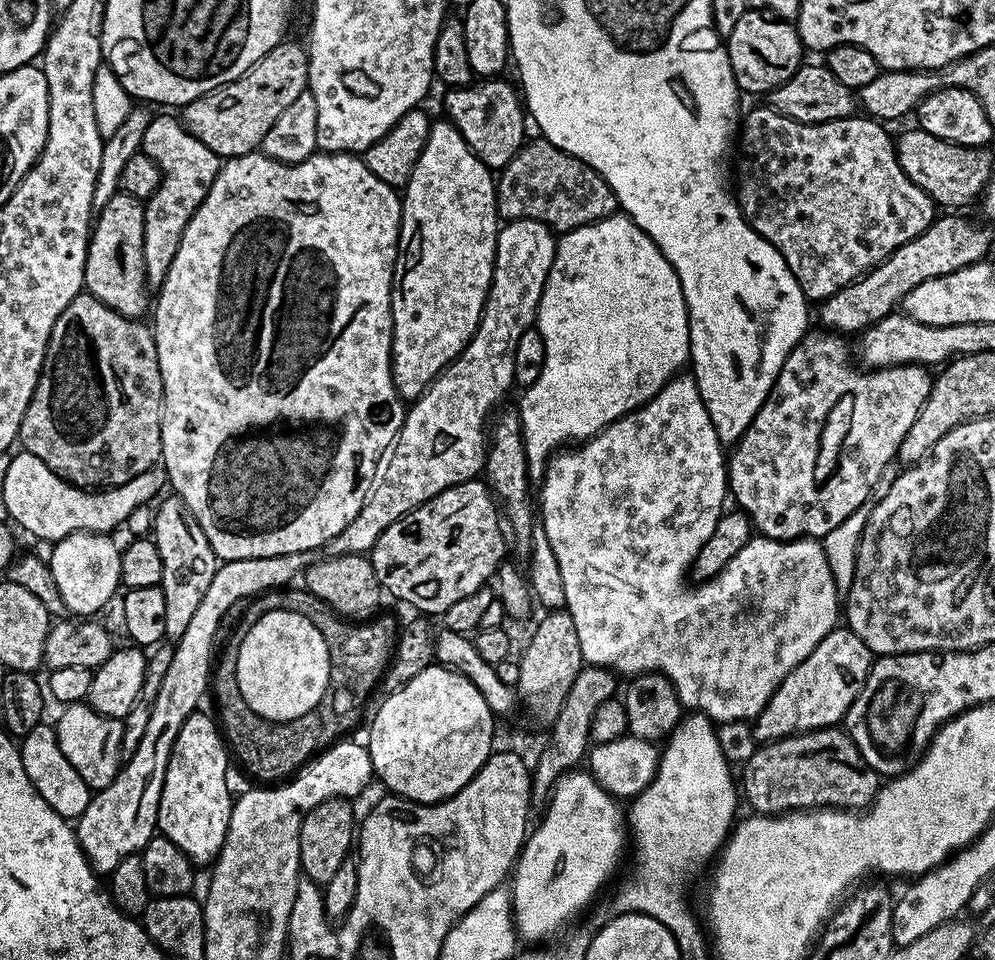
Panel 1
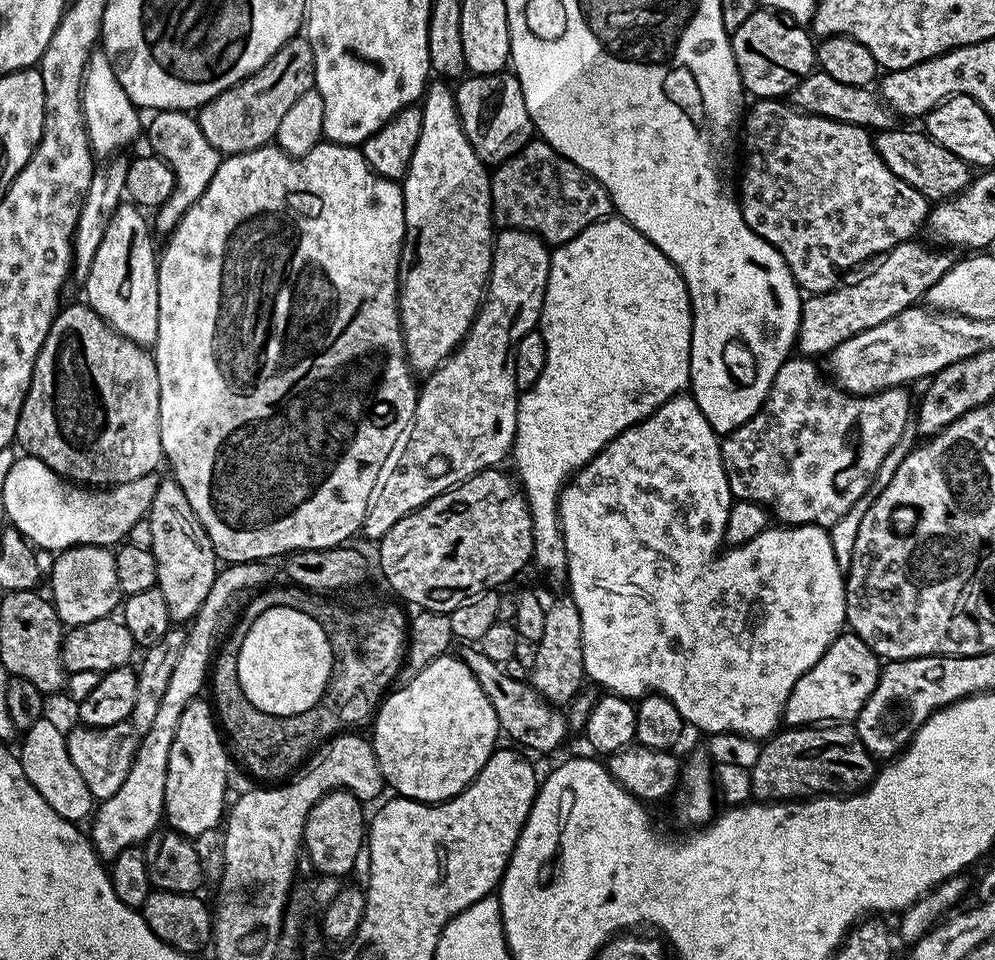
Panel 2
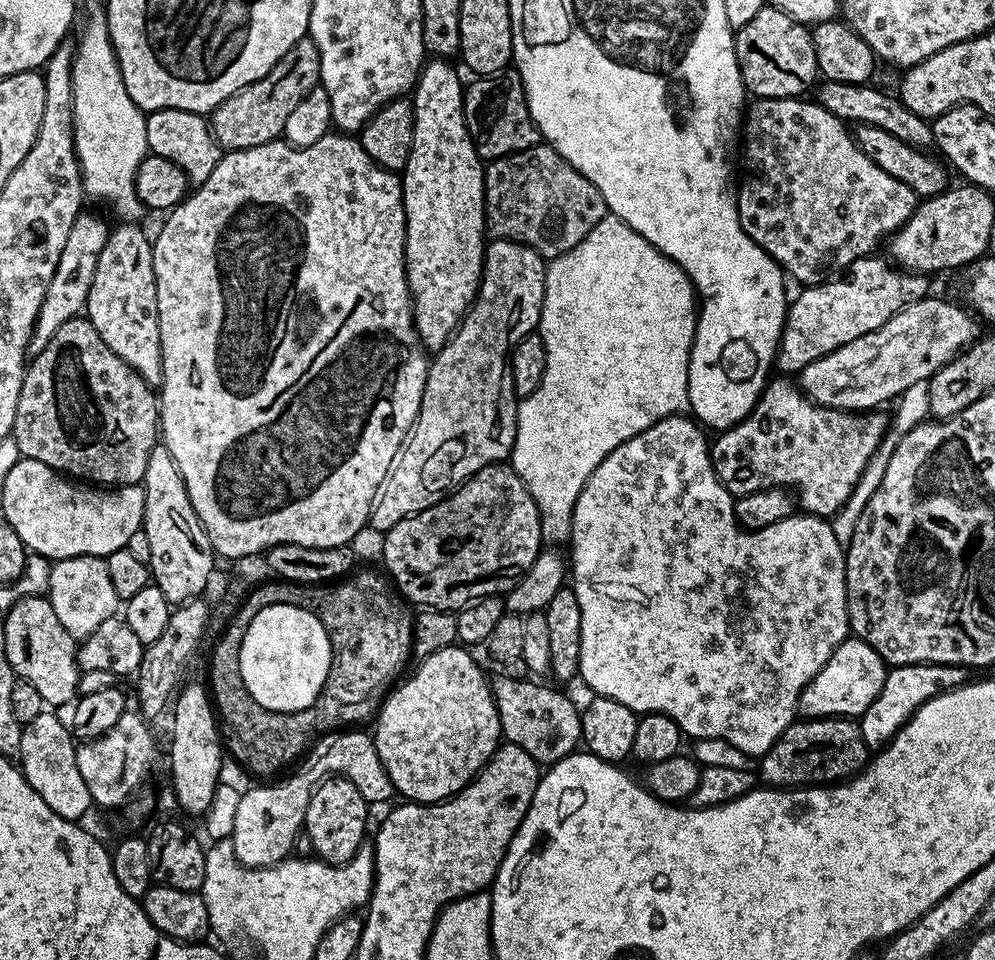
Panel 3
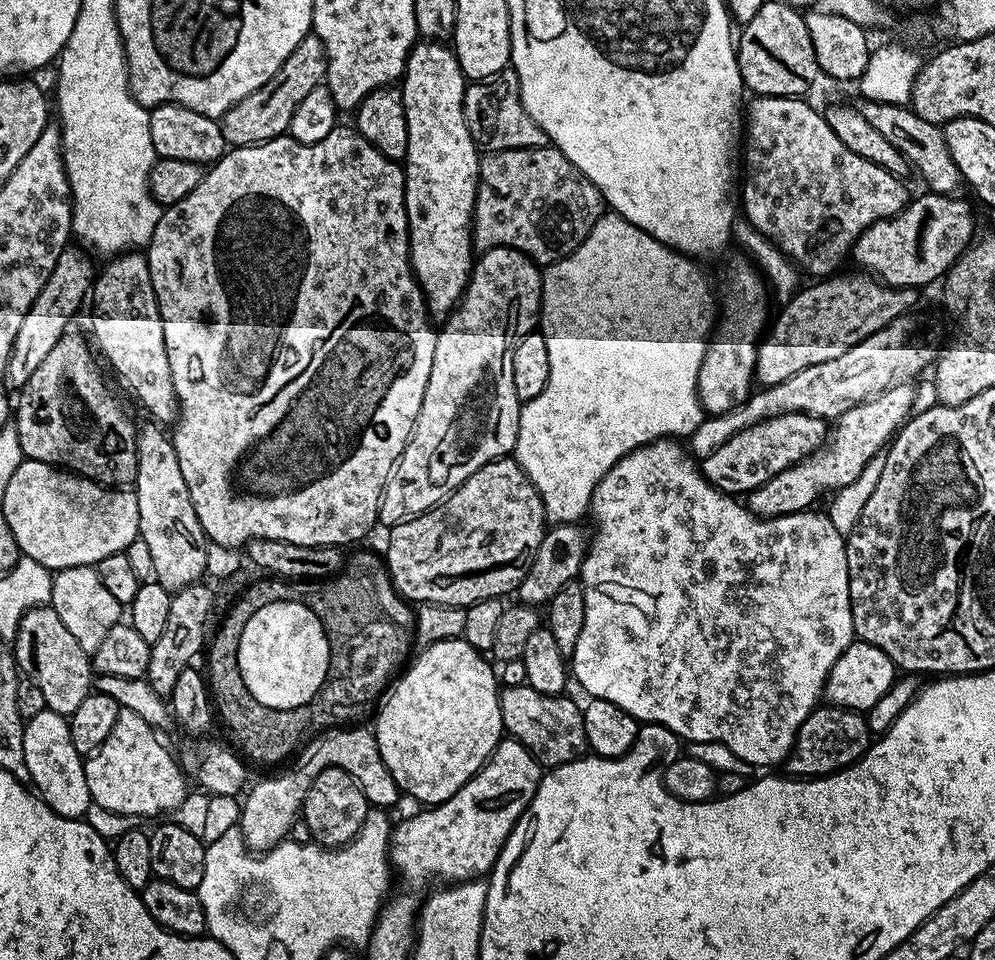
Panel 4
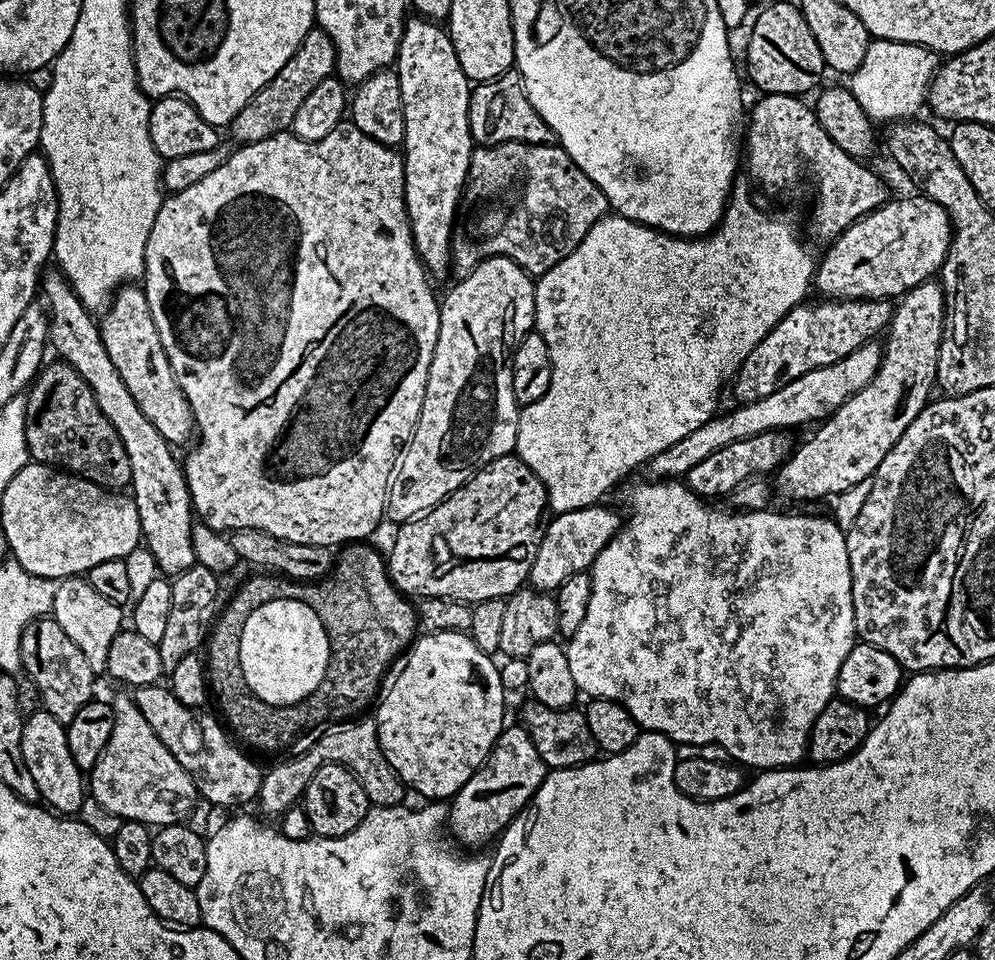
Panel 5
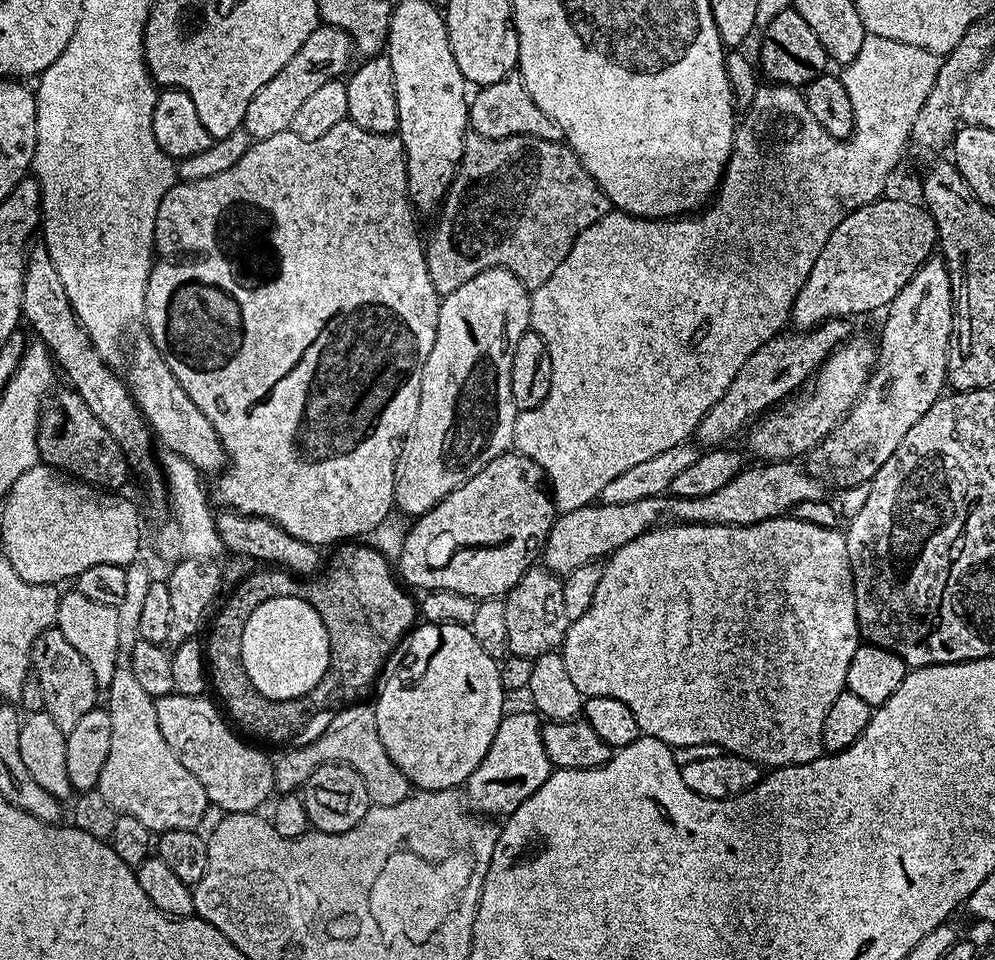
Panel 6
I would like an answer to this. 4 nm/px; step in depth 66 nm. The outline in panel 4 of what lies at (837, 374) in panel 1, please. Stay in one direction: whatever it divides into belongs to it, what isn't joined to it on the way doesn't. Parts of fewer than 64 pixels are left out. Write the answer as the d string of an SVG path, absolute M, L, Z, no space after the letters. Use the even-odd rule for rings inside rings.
M787 412L781 416L771 416L769 420L758 422L722 442L714 454L703 457L702 471L704 477L719 492L729 494L747 494L762 486L774 474L799 464L801 460L817 452L828 439L830 428L817 416L807 416L801 412Z

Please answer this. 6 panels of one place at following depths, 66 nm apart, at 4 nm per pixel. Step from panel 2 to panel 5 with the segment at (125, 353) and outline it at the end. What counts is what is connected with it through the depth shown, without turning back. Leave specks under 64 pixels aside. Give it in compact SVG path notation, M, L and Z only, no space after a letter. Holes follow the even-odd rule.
M63 362L45 363L26 392L24 433L29 457L38 464L50 464L83 480L109 490L124 490L131 485L130 458L110 426L88 384Z

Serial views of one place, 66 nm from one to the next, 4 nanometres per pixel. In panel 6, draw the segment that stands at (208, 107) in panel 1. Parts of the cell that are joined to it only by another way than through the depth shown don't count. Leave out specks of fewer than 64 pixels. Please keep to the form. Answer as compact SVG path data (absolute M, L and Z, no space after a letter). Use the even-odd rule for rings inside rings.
M321 23L312 31L310 38L298 46L298 54L294 54L294 58L290 58L290 62L286 62L286 66L282 66L282 70L278 70L278 74L274 74L274 78L270 78L270 82L266 82L266 86L262 86L254 98L250 98L243 128L252 135L253 141L274 138L274 134L289 131L294 122L294 113L306 103L306 98L313 96L325 82L341 79L353 63L352 56L352 39L333 24Z

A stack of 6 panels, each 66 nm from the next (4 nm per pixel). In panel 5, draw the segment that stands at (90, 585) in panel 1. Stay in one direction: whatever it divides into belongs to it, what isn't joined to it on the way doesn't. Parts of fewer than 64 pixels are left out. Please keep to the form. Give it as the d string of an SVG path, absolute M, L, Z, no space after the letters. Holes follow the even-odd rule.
M83 575L67 577L56 585L51 615L58 626L66 630L70 642L74 642L74 646L78 646L82 654L86 654L86 662L90 662L93 673L103 673L108 667L110 642L114 642L114 638L122 630L123 624L120 623L123 620L125 623L126 620L125 613L123 616L120 612L123 612L121 605L110 602L110 598L102 598L102 594L98 594L98 590L94 590L94 586L90 586Z

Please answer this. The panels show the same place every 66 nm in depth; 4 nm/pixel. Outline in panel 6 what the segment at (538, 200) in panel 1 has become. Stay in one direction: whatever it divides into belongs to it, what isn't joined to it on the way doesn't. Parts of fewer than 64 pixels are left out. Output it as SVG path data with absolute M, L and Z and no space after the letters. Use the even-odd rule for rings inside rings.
M469 131L464 138L464 153L460 159L460 165L456 167L452 185L449 186L448 193L444 195L444 203L438 209L440 236L436 232L426 236L424 257L430 274L430 282L434 282L434 290L440 293L441 297L445 297L454 290L458 290L458 286L462 286L462 282L474 278L474 274L482 274L482 270L505 268L510 270L510 274L517 276L525 288L534 290L538 286L542 286L542 282L546 282L546 278L550 278L550 274L554 274L554 270L558 270L558 265L562 262L562 258L566 258L566 254L570 254L570 250L574 246L576 239L582 234L582 230L594 226L594 222L598 222L608 211L610 211L608 195L600 189L596 179L588 173L586 166L580 161L580 157L572 151L567 143L544 140L540 136L486 138L485 136L480 136L477 132Z

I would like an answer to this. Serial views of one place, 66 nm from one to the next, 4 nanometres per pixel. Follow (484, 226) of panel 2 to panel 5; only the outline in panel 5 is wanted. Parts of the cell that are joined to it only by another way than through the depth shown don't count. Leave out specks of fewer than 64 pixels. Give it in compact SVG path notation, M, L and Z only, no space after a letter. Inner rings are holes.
M412 18L405 23L394 71L398 74L402 86L402 106L406 114L406 134L402 145L404 205L412 227L416 255L420 257L425 269L436 277L444 271L447 273L452 267L452 238L458 223L460 197L464 194L464 183L468 181L474 147L468 121L470 81L458 62L458 54L454 54L454 46L447 31L439 23L423 18Z

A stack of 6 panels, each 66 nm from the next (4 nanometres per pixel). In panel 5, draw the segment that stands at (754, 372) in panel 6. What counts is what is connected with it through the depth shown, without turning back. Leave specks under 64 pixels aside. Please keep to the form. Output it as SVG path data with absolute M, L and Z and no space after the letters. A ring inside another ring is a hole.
M827 298L819 301L821 304L812 305L805 302L792 308L784 315L782 322L746 354L740 363L732 384L732 396L737 405L758 402L758 398L766 398L766 394L774 394L774 390L782 390L794 378L802 378L810 370L818 370L822 366L830 366L842 358L846 358L854 350L858 350L866 343L875 341L876 335L883 333L892 322L893 305L888 300L830 300Z

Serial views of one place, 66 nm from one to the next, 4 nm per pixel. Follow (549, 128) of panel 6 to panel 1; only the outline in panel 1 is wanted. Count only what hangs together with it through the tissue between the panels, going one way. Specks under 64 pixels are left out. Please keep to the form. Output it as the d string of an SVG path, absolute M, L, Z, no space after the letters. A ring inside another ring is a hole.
M480 78L475 82L467 84L464 88L450 88L443 93L444 112L448 123L454 125L458 134L470 146L470 150L475 156L485 164L490 170L499 170L505 168L518 154L518 150L524 147L526 135L524 136L524 120L526 124L526 108L522 103L522 96L519 91L516 92L510 85L504 81L504 78Z

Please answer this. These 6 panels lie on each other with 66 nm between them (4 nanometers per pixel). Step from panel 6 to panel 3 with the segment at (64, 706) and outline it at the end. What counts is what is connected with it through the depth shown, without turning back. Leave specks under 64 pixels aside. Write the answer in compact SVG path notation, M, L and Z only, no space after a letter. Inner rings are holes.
M47 595L21 596L3 613L2 630L6 634L6 658L17 677L30 682L42 694L45 705L71 705L80 690L80 664L76 660L78 642L58 622Z

